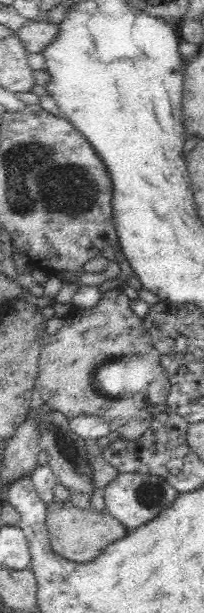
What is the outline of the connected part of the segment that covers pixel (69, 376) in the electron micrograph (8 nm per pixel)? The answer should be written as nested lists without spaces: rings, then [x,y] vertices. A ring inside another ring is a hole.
[[[118,288],[109,290],[102,295],[100,303],[92,309],[77,309],[70,317],[61,320],[60,329],[52,336],[44,335],[40,351],[38,377],[34,386],[44,400],[48,409],[60,411],[69,419],[82,415],[101,416],[105,415],[109,429],[118,432],[122,439],[138,439],[141,437],[154,420],[156,415],[165,412],[166,399],[170,391],[170,381],[166,376],[164,367],[160,364],[160,353],[156,351],[151,342],[151,335],[144,327],[143,319],[138,317],[130,308],[130,298]],[[142,356],[154,366],[156,380],[154,383],[141,389],[138,393],[129,393],[122,399],[112,398],[106,393],[106,381],[114,375],[128,375],[134,371],[136,365],[142,363]]]

